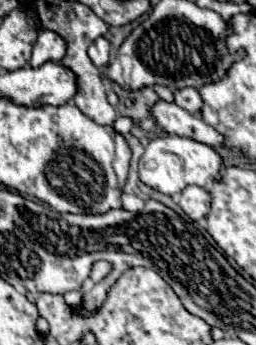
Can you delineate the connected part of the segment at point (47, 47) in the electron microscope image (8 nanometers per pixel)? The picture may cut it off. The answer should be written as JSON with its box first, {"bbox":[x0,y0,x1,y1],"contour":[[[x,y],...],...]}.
{"bbox":[29,30,65,68],"contour":[[[41,30],[33,46],[33,56],[29,64],[33,68],[39,68],[45,62],[59,62],[63,56],[65,56],[65,40],[51,30]]]}

